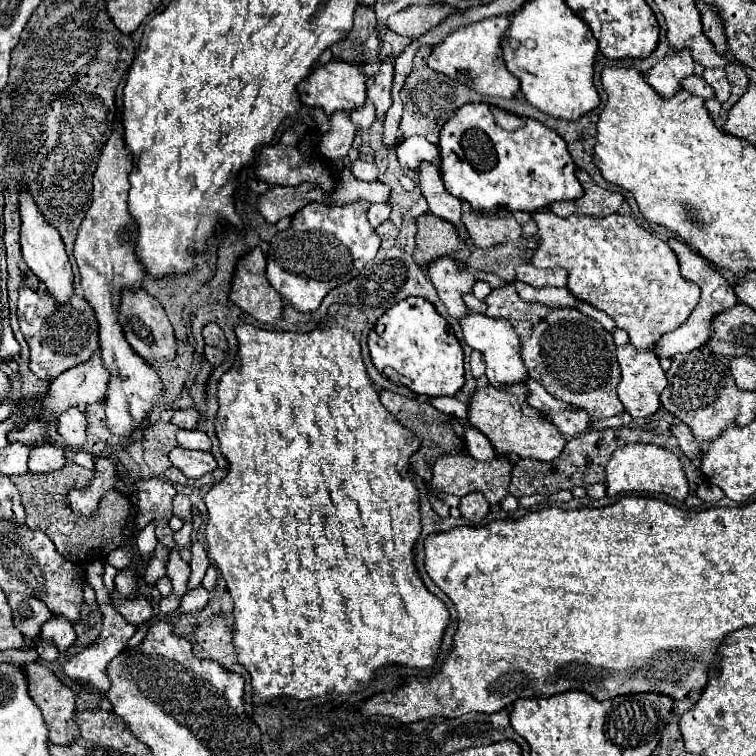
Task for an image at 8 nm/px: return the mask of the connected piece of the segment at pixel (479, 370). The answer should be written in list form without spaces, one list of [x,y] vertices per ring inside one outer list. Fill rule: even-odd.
[[[479,351],[471,353],[471,363],[469,365],[471,365],[471,375],[475,379],[483,377],[483,355],[479,355]]]

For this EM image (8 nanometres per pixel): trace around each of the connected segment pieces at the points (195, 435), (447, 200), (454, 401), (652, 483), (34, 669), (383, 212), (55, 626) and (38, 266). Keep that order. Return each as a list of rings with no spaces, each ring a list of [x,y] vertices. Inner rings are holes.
[[[181,429],[177,433],[177,445],[183,447],[183,449],[199,449],[199,451],[209,451],[211,449],[209,437],[199,429],[195,429],[195,431]]]
[[[423,163],[423,167],[419,167],[417,171],[417,179],[419,179],[419,187],[423,197],[427,199],[429,211],[433,211],[433,215],[439,215],[441,219],[453,223],[459,231],[459,237],[463,241],[469,241],[465,225],[461,221],[461,201],[457,197],[453,197],[441,181],[441,173],[439,167],[433,163]]]
[[[437,397],[429,401],[435,409],[455,415],[457,419],[465,419],[467,417],[467,403],[461,403],[457,397]]]
[[[631,443],[631,445],[617,449],[607,463],[605,475],[607,475],[607,495],[609,497],[623,493],[623,491],[647,491],[647,493],[665,493],[669,497],[675,497],[677,501],[685,501],[689,493],[689,485],[681,469],[681,461],[673,453],[657,445]]]
[[[39,663],[23,665],[27,675],[29,697],[41,709],[49,727],[49,741],[53,745],[69,745],[79,737],[79,727],[73,723],[75,695],[65,687],[51,669]]]
[[[379,203],[379,205],[371,205],[367,211],[367,219],[371,223],[371,227],[379,227],[383,221],[389,219],[391,213],[391,205],[389,203]]]
[[[53,615],[41,629],[41,637],[49,643],[55,643],[55,647],[61,653],[67,653],[71,643],[75,641],[77,633],[73,629],[73,623],[67,619],[59,619],[59,615]]]
[[[27,187],[19,191],[19,215],[21,215],[21,255],[27,267],[39,277],[39,281],[45,285],[45,289],[59,301],[67,303],[67,299],[73,295],[73,273],[71,273],[71,263],[65,253],[65,245],[61,241],[59,231],[43,219],[35,199],[31,199],[31,193]]]

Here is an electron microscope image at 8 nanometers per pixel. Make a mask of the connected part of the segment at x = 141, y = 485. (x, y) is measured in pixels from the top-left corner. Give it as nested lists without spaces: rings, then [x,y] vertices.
[[[163,477],[151,479],[137,479],[131,485],[131,493],[137,497],[137,517],[135,517],[135,531],[141,531],[145,525],[155,521],[155,535],[157,541],[163,543],[167,549],[175,545],[173,531],[169,527],[169,519],[173,517],[171,501],[175,497],[175,487],[167,483]]]

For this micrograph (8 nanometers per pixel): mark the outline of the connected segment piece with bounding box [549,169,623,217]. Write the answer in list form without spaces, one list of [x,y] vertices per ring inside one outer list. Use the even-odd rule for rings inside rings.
[[[577,169],[577,179],[583,187],[583,197],[573,199],[573,201],[557,201],[549,205],[549,209],[559,215],[559,217],[571,217],[571,215],[591,215],[591,217],[607,217],[611,213],[617,213],[623,195],[615,191],[601,189],[599,185],[593,183],[593,179],[587,175],[587,171]]]

